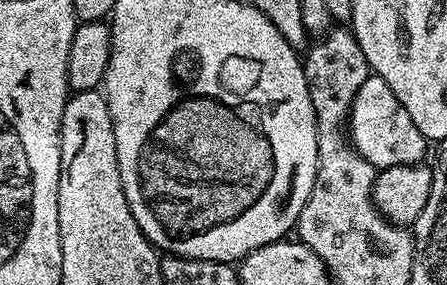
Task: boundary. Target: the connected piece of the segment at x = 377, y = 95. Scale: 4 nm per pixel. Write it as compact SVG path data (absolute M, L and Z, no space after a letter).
M371 73L360 85L360 93L356 93L356 101L350 110L348 134L353 147L376 169L392 165L408 165L423 162L427 157L428 141L412 125L412 117L408 117L408 109L396 101L396 93L388 89L388 81Z

